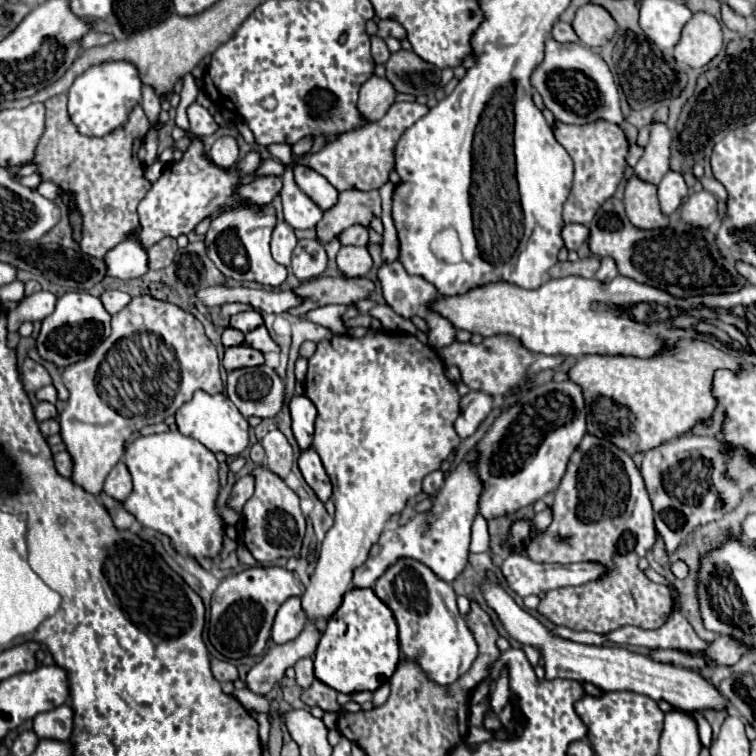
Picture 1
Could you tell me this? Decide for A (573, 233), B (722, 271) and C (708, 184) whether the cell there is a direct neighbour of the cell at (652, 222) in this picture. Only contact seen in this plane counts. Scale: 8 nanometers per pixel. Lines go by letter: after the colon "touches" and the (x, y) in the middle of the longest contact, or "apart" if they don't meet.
A: apart
B: touches (634, 224)
C: apart

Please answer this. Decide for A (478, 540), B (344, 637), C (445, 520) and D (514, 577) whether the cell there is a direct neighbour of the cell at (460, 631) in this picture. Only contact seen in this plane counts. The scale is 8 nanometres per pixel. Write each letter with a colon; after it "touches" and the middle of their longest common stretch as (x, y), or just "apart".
A: apart
B: touches (393, 616)
C: touches (419, 562)
D: apart

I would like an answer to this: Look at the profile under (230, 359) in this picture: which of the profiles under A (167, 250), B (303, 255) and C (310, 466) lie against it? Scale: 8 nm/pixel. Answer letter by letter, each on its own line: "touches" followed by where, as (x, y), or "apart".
A: apart
B: apart
C: apart

